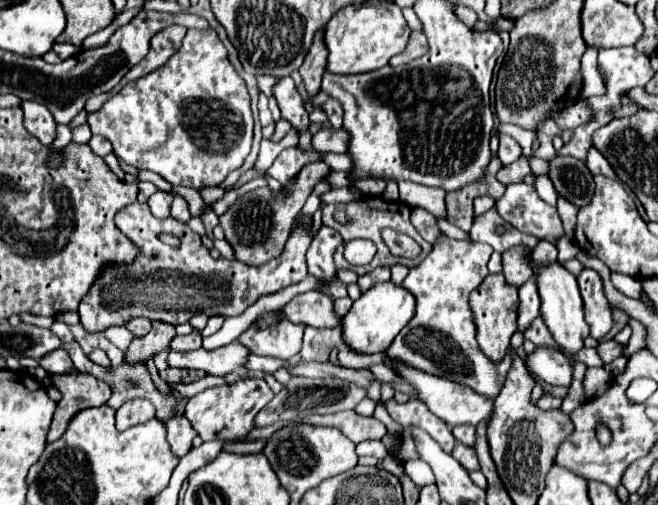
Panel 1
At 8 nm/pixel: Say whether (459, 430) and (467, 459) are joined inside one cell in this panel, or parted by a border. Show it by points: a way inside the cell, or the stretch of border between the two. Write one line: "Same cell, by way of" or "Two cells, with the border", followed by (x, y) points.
Two cells, with the border (457, 442), (463, 443), (464, 445), (469, 445), (470, 447), (474, 446)

